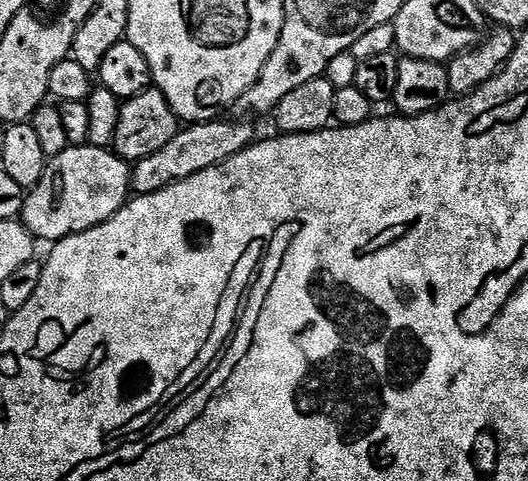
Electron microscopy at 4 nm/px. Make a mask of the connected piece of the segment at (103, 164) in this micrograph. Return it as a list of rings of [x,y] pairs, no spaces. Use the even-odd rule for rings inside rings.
[[[70,146],[67,150],[63,150],[63,154],[52,157],[46,163],[43,178],[39,178],[37,185],[28,189],[24,197],[19,219],[38,241],[56,242],[107,222],[107,218],[114,216],[130,196],[131,168],[116,152],[109,148]]]

